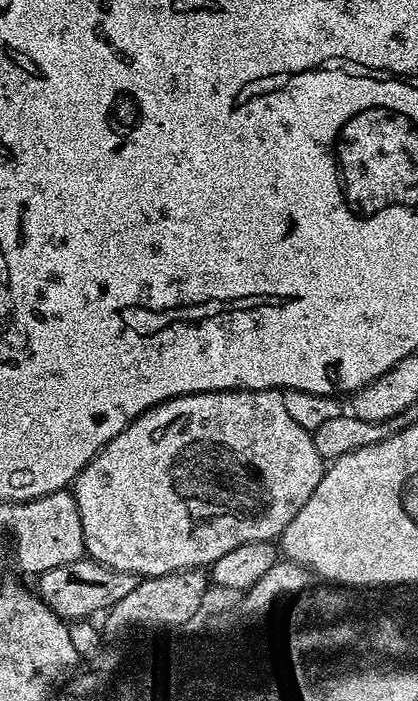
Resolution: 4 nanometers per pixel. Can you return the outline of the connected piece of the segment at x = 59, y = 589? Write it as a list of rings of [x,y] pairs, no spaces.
[[[81,558],[74,562],[66,562],[66,566],[54,566],[54,570],[46,570],[35,577],[35,595],[56,616],[65,622],[81,621],[91,618],[96,613],[103,613],[113,608],[138,583],[137,577],[129,572],[119,572],[107,568],[97,560]]]

